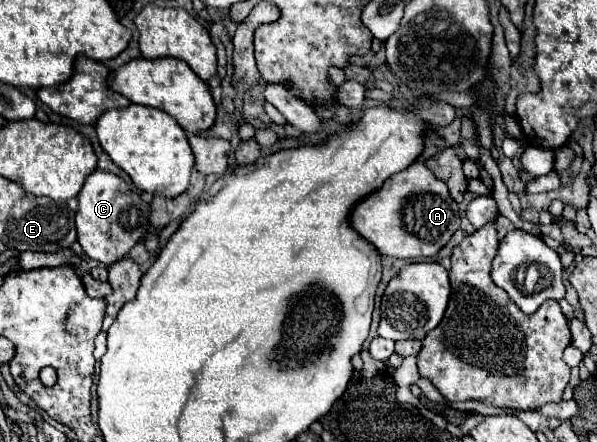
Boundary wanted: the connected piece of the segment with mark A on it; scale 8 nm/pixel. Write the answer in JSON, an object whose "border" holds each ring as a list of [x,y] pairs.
{"border":[[[414,162],[410,164],[406,170],[390,176],[384,186],[366,196],[352,212],[352,226],[358,234],[362,234],[368,242],[372,242],[380,254],[384,256],[394,256],[394,258],[428,258],[438,254],[438,250],[442,246],[448,244],[448,240],[452,238],[452,234],[460,228],[460,208],[458,204],[450,198],[450,192],[446,188],[446,184],[436,178],[426,164],[422,162]]]}

